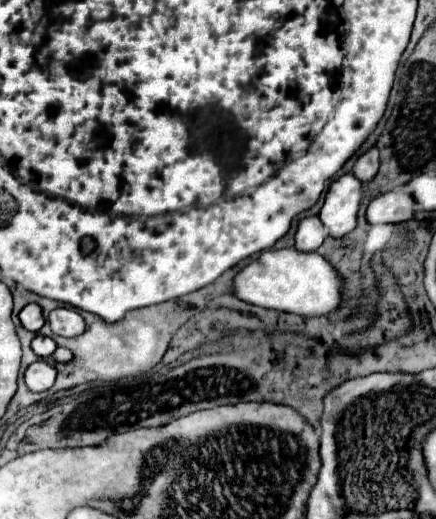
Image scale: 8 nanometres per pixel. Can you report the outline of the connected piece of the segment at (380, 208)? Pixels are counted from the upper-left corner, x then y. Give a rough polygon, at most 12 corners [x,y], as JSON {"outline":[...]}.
{"outline":[[404,188],[376,196],[366,208],[370,224],[410,220],[414,202]]}

